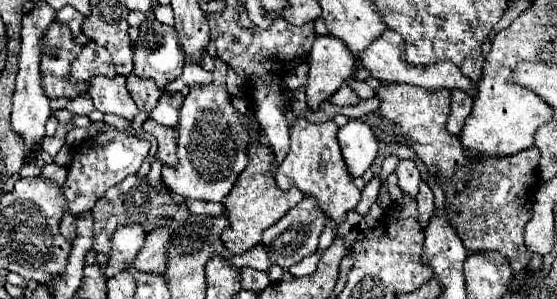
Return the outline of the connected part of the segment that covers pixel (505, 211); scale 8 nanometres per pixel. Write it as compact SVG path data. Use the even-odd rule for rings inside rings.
M386 84L374 90L380 106L364 120L372 126L380 142L406 144L428 168L428 174L436 178L446 194L446 214L468 250L498 252L510 260L514 276L526 272L526 260L530 252L524 246L524 226L532 216L532 194L536 190L536 172L540 152L538 148L522 150L514 156L486 158L474 162L466 158L462 144L446 130L450 112L450 92L426 92L410 84Z

